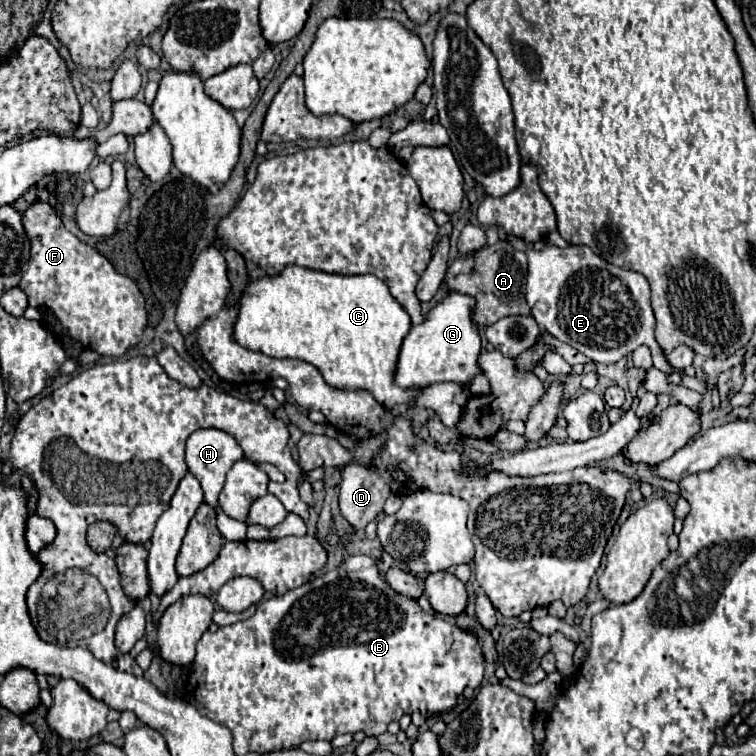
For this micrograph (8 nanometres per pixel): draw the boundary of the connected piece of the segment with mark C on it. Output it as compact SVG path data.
M286 266L280 276L260 278L248 284L240 300L240 314L234 326L234 338L240 346L262 352L272 358L300 358L314 364L324 380L340 390L368 390L382 406L414 402L422 388L400 388L394 382L398 352L404 336L412 328L406 308L402 308L382 280L374 274L342 276L318 272L302 266Z

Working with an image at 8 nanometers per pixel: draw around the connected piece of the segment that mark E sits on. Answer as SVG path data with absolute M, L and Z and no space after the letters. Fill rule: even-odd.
M572 244L566 248L548 246L540 252L528 250L526 254L528 254L526 300L540 328L548 330L558 340L570 344L572 348L576 348L578 352L600 364L614 364L622 356L634 352L640 344L650 346L650 350L658 348L654 340L656 320L650 306L650 286L640 272L608 264L586 246L572 246Z

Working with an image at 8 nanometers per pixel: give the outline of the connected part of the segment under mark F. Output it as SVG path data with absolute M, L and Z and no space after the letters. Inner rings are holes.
M36 200L34 204L30 204L30 208L22 216L22 222L32 250L28 270L22 276L24 282L20 282L20 288L24 288L30 306L48 306L74 340L82 342L86 348L96 350L102 356L124 356L130 346L136 346L148 324L148 310L136 282L128 276L118 274L96 248L80 242L72 232L68 232L48 202Z

